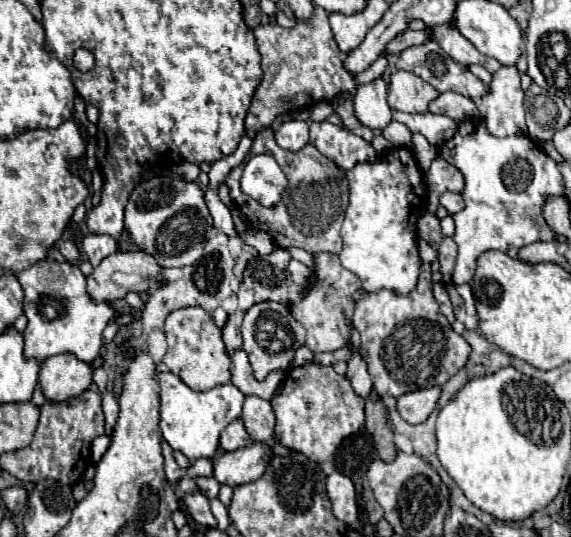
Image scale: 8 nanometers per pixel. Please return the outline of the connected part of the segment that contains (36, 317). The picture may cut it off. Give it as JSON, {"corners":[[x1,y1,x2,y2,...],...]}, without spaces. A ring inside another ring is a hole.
{"corners":[[53,258,39,260,31,268,17,274,23,286,23,314,27,316,27,328,23,332,25,358,35,358,43,362,55,354,75,354,81,362,93,362,103,352,101,332,113,318,113,308,109,302,91,304,85,290,85,276,79,266,69,262,57,262]]}

